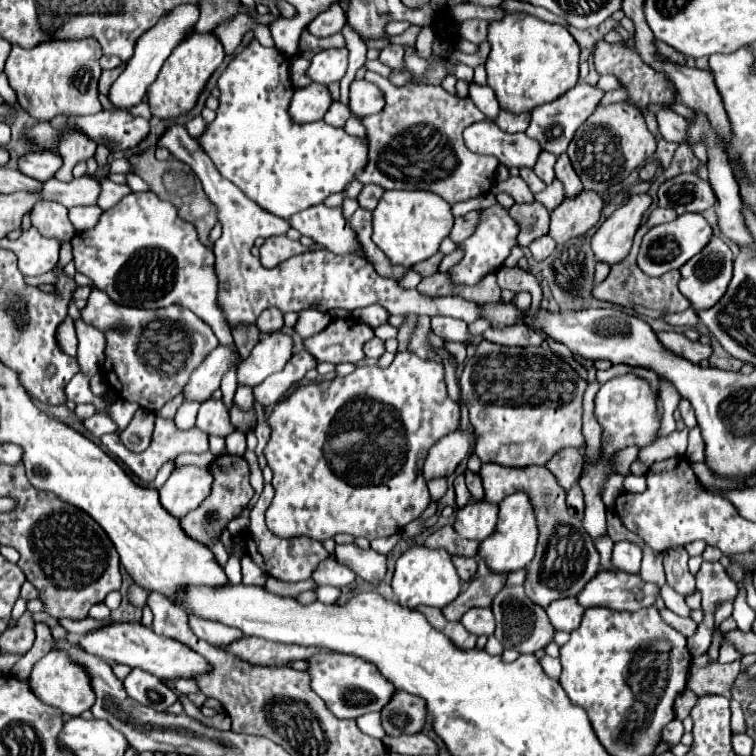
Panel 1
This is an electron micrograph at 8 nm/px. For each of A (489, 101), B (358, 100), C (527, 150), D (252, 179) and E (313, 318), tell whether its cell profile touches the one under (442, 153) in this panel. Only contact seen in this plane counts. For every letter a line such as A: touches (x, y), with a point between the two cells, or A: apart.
A: touches (477, 107)
B: touches (382, 94)
C: touches (475, 152)
D: touches (367, 158)
E: apart

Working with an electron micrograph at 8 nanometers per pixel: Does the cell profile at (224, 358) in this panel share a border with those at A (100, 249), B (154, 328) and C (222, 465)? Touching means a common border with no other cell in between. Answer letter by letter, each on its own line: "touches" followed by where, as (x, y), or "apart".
A: touches (226, 346)
B: touches (197, 367)
C: apart

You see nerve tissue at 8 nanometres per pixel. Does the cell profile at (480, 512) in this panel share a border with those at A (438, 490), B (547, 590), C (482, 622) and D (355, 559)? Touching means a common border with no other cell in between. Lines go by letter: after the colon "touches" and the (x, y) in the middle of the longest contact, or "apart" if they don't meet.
A: apart
B: touches (490, 501)
C: apart
D: apart

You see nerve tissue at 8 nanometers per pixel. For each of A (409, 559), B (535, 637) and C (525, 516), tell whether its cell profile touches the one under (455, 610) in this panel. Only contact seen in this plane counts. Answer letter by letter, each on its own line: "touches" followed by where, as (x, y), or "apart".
A: touches (454, 599)
B: touches (495, 595)
C: touches (489, 566)

